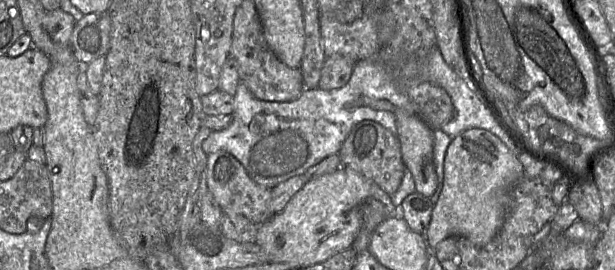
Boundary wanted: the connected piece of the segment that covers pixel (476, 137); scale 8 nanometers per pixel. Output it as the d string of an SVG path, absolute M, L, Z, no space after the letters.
M472 128L455 136L444 158L444 180L438 201L434 204L429 226L423 236L429 248L449 236L465 237L478 246L486 245L500 230L507 210L511 189L524 177L524 168L507 146L491 132Z

